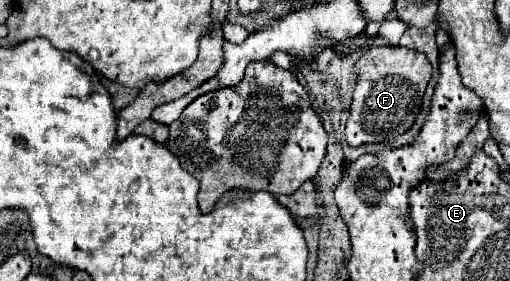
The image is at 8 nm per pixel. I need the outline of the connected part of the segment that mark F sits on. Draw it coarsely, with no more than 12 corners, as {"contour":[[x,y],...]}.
{"contour":[[373,47],[345,127],[351,147],[407,133],[431,79],[427,57]]}

